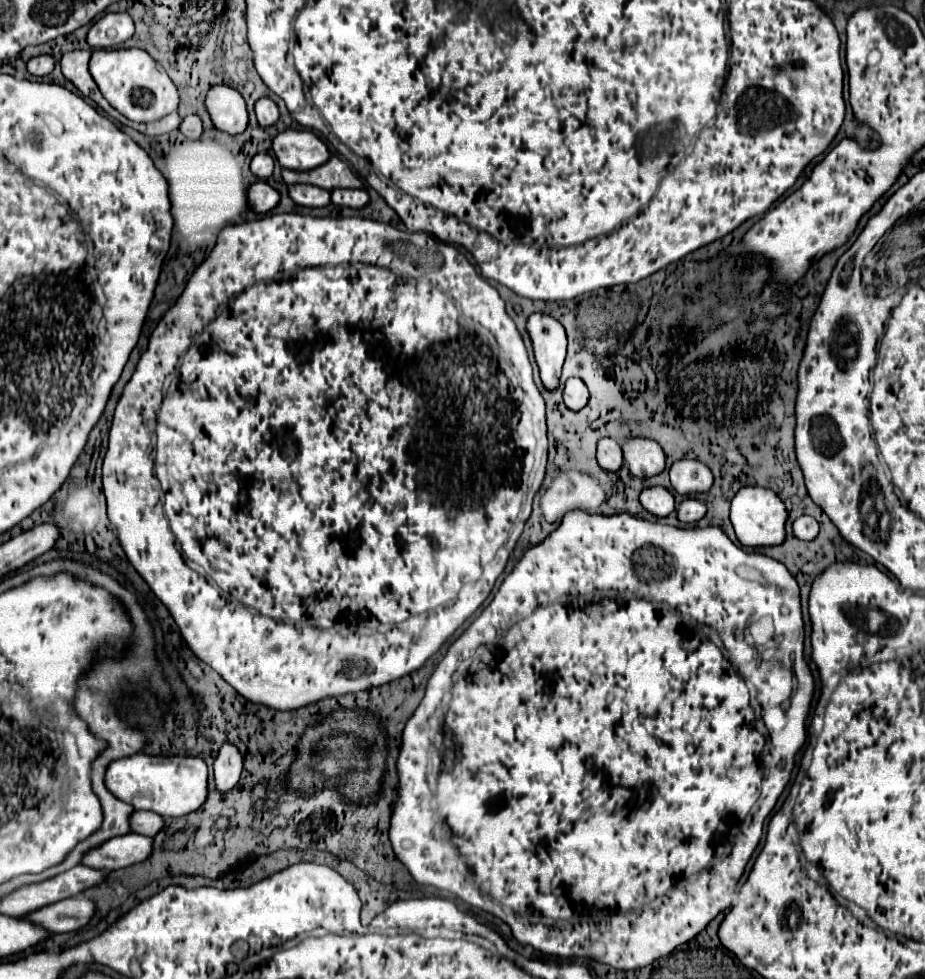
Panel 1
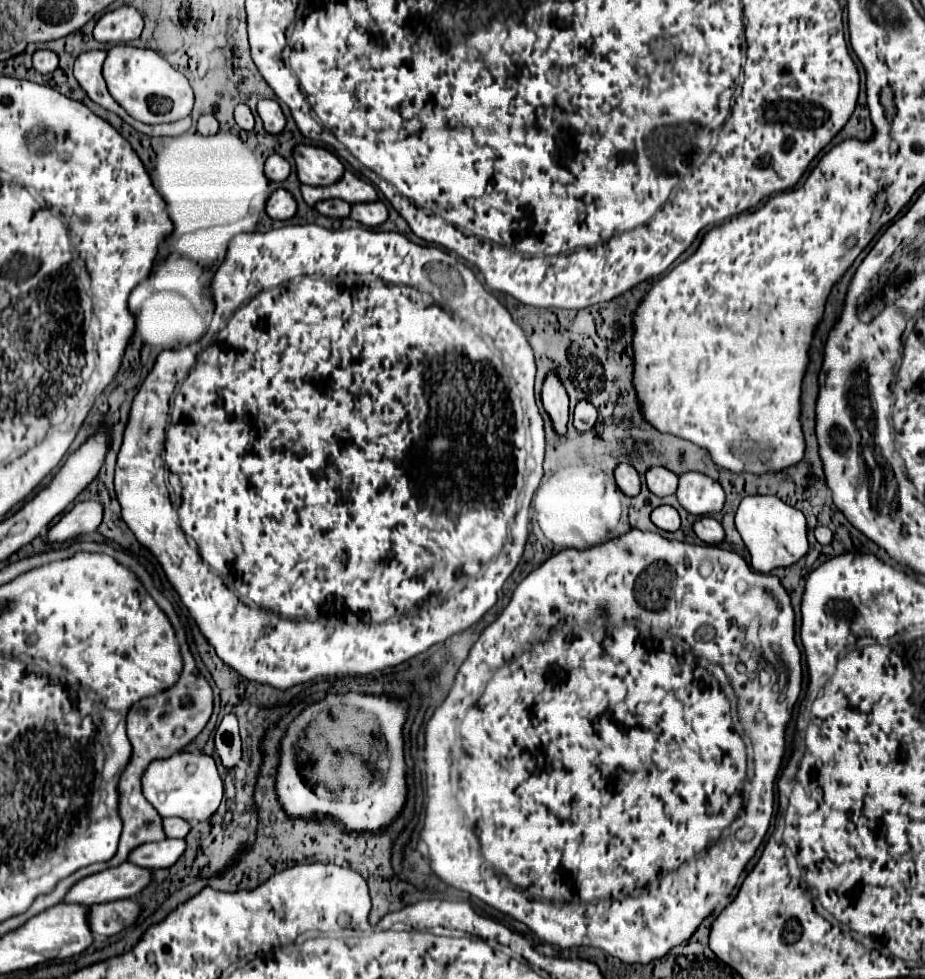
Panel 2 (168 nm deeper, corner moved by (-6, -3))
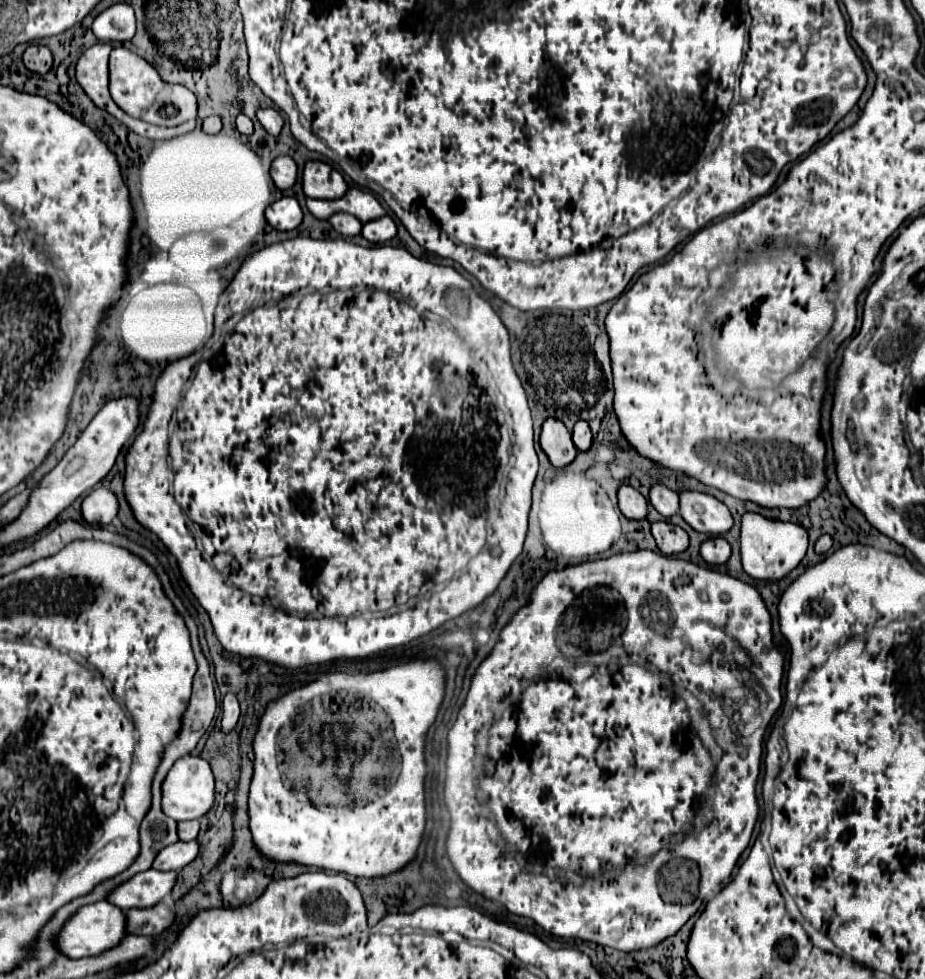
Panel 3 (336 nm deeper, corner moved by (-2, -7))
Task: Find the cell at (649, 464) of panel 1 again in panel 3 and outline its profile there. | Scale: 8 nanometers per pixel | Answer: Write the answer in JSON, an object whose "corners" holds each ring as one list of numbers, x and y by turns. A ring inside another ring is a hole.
{"corners":[[660,483,650,489,650,503,652,503,652,505,656,507,656,511,658,511,660,515,664,515,666,519,678,515,678,511,680,511,678,493,670,491,668,487,662,487]]}

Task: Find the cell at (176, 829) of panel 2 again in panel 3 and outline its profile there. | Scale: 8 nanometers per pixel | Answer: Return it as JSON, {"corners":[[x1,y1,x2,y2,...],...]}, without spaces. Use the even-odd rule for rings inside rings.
{"corners":[[180,821,178,823,178,837,180,841,192,841,198,837,200,821]]}

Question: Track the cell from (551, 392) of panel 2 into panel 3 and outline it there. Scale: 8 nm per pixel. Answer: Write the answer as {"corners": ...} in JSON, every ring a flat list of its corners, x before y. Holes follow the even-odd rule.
{"corners":[[546,419,546,423,542,425,540,447,550,459,552,467,556,469,570,465,578,453,578,449,572,443,570,431,564,423,558,423,558,419]]}

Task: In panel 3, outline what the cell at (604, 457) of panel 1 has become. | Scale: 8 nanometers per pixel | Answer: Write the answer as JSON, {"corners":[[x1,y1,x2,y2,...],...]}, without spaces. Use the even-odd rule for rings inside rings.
{"corners":[[622,485,618,491,618,503,620,511,626,519,632,521,644,521,648,517,648,501,642,493,638,493,630,485]]}

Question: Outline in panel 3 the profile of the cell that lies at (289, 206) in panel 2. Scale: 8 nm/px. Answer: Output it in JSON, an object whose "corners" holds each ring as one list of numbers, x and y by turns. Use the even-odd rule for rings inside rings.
{"corners":[[284,197,266,209,266,219,274,229,290,231,302,223,302,209,294,197]]}

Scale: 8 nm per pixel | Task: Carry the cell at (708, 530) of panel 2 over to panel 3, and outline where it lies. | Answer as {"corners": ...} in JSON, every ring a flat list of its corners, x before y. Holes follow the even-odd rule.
{"corners":[[712,537,712,539,702,543,700,555,706,563,718,567,718,565,724,565,730,559,730,545,724,537]]}

